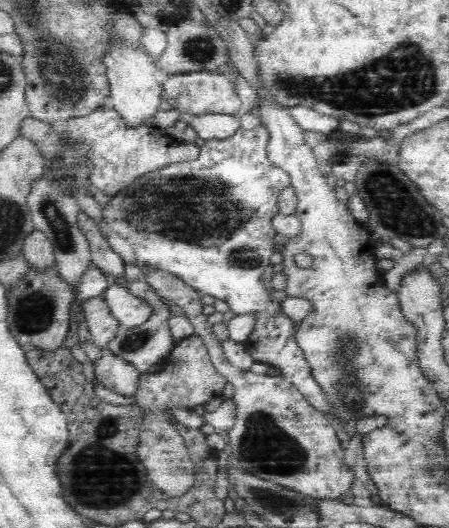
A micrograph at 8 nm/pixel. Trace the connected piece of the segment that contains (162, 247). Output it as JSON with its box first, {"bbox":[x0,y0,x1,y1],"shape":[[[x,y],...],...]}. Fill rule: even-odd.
{"bbox":[96,124,332,416],"shape":[[[261,124],[258,128],[251,131],[245,131],[239,128],[233,136],[229,136],[229,138],[225,140],[207,140],[203,144],[203,152],[200,152],[200,155],[195,160],[169,164],[165,168],[159,168],[159,170],[155,172],[141,176],[140,179],[135,180],[133,184],[125,187],[119,194],[110,197],[108,204],[102,208],[102,219],[96,221],[96,225],[99,227],[103,237],[107,239],[109,248],[115,251],[115,253],[123,259],[125,264],[135,264],[135,266],[138,266],[142,270],[141,274],[157,270],[170,272],[177,278],[180,278],[193,290],[202,294],[211,295],[219,300],[225,300],[236,315],[245,313],[255,314],[257,322],[255,322],[255,328],[253,328],[251,336],[243,343],[245,348],[251,353],[251,356],[256,362],[262,362],[267,365],[271,364],[271,366],[279,366],[281,374],[291,382],[293,387],[297,388],[297,391],[300,391],[301,394],[309,400],[313,405],[313,408],[316,408],[318,411],[329,416],[332,412],[332,404],[328,403],[328,397],[325,396],[324,393],[325,390],[321,389],[321,386],[317,385],[317,381],[312,377],[312,372],[310,371],[308,361],[305,360],[304,352],[300,349],[300,345],[296,343],[295,330],[297,330],[297,327],[300,324],[297,324],[297,326],[291,324],[291,320],[287,318],[287,314],[283,314],[283,311],[281,311],[281,303],[279,303],[279,301],[271,302],[271,300],[269,300],[269,292],[267,292],[267,290],[263,288],[263,284],[261,284],[261,274],[265,272],[267,264],[273,264],[275,262],[276,254],[278,252],[278,249],[273,246],[273,244],[280,238],[278,232],[272,225],[272,218],[278,213],[278,196],[282,188],[291,185],[289,174],[285,172],[285,170],[277,168],[277,166],[273,165],[273,162],[268,159],[268,146],[269,140],[271,139],[272,134],[269,133],[268,126]]]}

